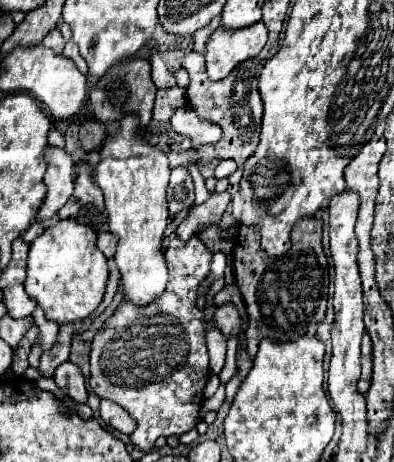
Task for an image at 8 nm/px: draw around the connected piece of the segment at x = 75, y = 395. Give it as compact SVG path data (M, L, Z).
M66 361L60 367L56 367L56 385L74 401L86 403L86 383L78 365Z

